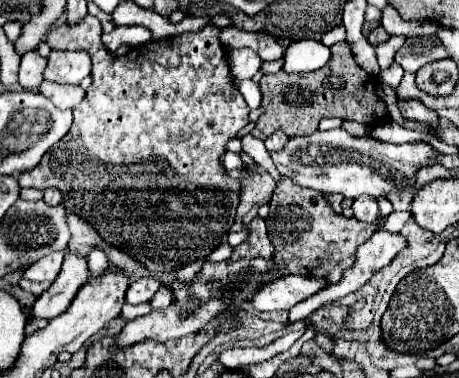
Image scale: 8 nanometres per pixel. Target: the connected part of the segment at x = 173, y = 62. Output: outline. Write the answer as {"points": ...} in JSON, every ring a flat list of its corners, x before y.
{"points":[[86,16,82,22,78,22,76,26,66,26,66,24,60,24,56,26,50,36,48,36,48,44,50,48,56,48,56,50,86,50,92,58,92,78,94,82,90,84,90,88,86,90,86,96,84,100,74,108,74,124,70,128,70,132,66,134,66,138,62,138,58,144,54,144,40,160,40,164,30,172,22,172,18,182,22,188,38,188,38,190,46,190,46,188,58,188,62,190,62,204,66,206,66,210,70,212,70,232,72,232,72,242,68,244,68,252,72,254,88,254,92,244,94,246,100,246,104,248,108,260,116,266,120,266,120,270,124,270,128,275,134,278,141,278,144,275,144,266,150,270,150,272,176,272,196,260,204,260,216,246,224,244,226,242,226,236,234,224,234,216,236,216,236,206,238,206,238,180,232,180,224,174,224,166,220,164,220,156,226,152,226,142,230,138,234,138,246,124,248,124,248,104,244,102,242,94,234,88,234,82,232,82,232,76,228,72,228,66,226,66,226,50,222,48,220,40,218,40,218,28,216,26,206,26,198,32,186,32,184,36,178,36,178,38,166,38,166,40,150,40,142,46,136,46,132,48,126,56,112,56,110,52,104,50,102,42,100,42,100,36,102,36,102,28,100,28,100,22,94,18,94,16]]}

